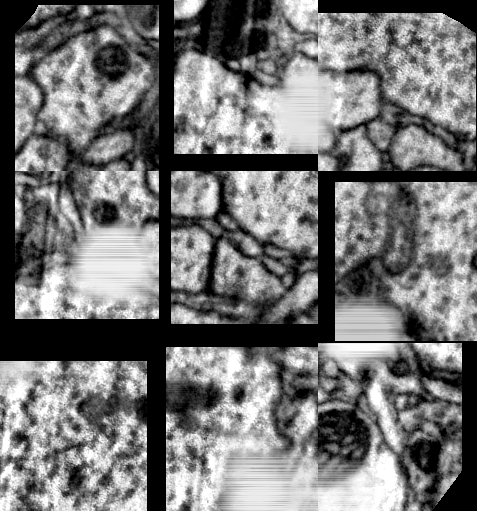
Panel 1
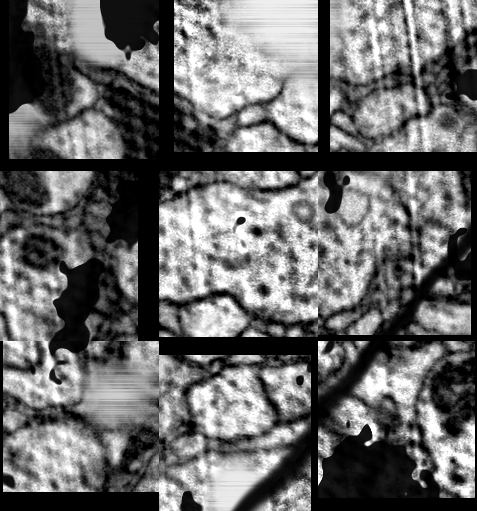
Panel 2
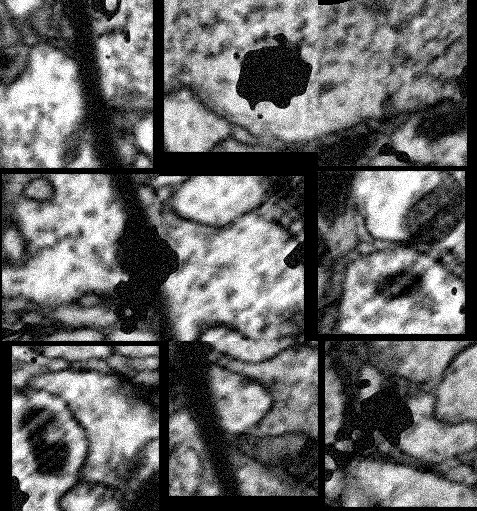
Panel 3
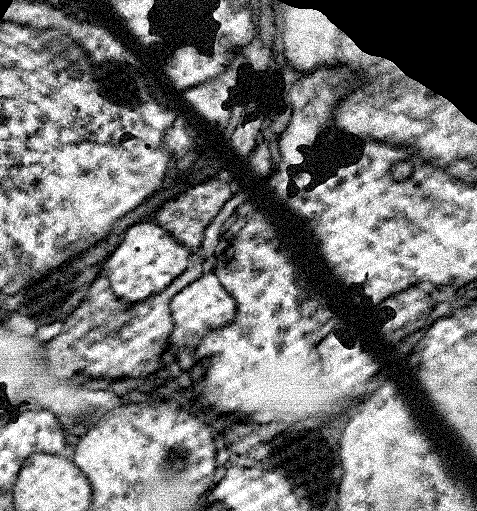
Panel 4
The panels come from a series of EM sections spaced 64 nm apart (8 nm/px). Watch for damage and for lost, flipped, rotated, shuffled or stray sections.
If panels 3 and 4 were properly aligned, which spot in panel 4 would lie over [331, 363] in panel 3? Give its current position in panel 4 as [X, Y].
[143, 369]

